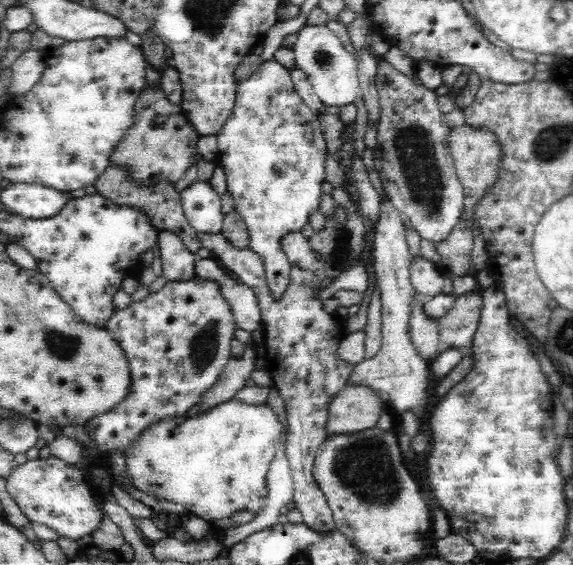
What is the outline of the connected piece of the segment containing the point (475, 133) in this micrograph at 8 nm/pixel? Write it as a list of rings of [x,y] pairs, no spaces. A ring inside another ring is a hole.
[[[465,124],[460,128],[448,131],[447,134],[448,145],[451,149],[451,157],[455,161],[455,170],[457,176],[462,182],[463,191],[465,192],[464,205],[472,210],[476,210],[476,205],[489,193],[496,181],[501,169],[501,146],[497,143],[497,138],[489,129],[471,128],[469,124]]]

